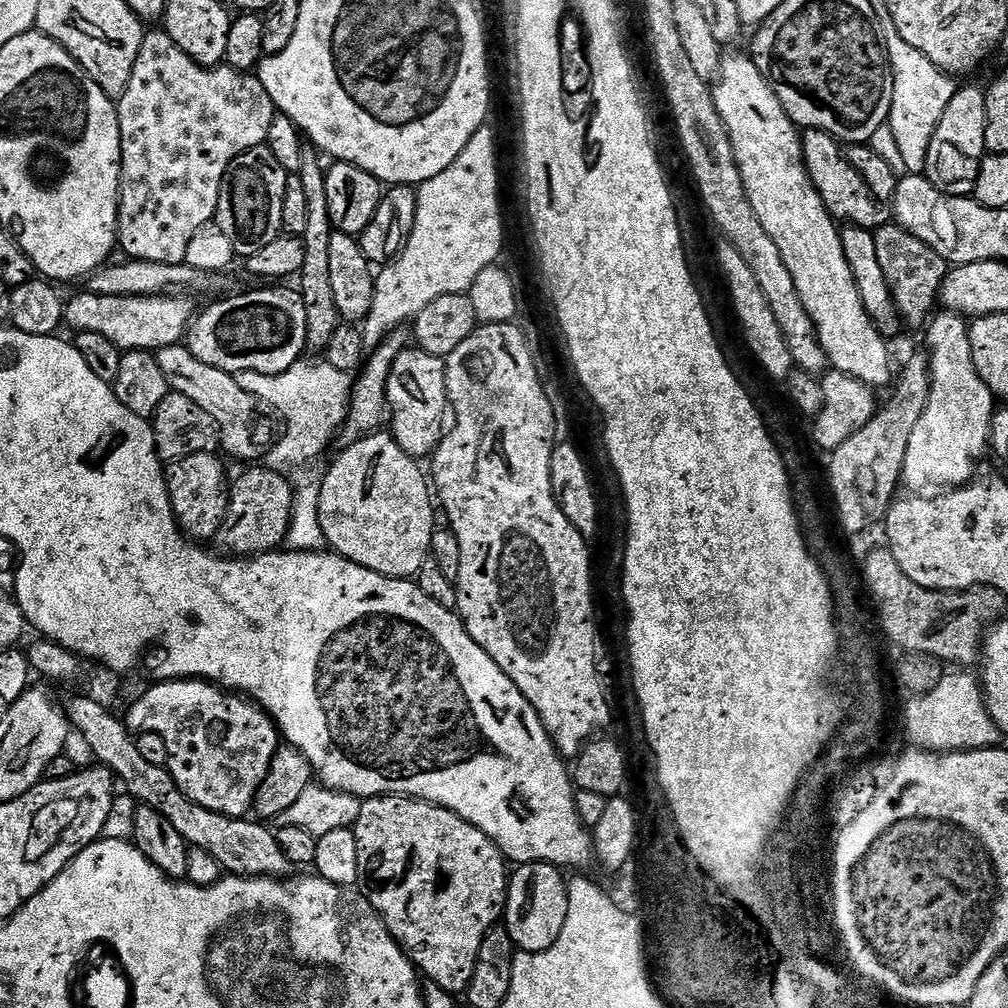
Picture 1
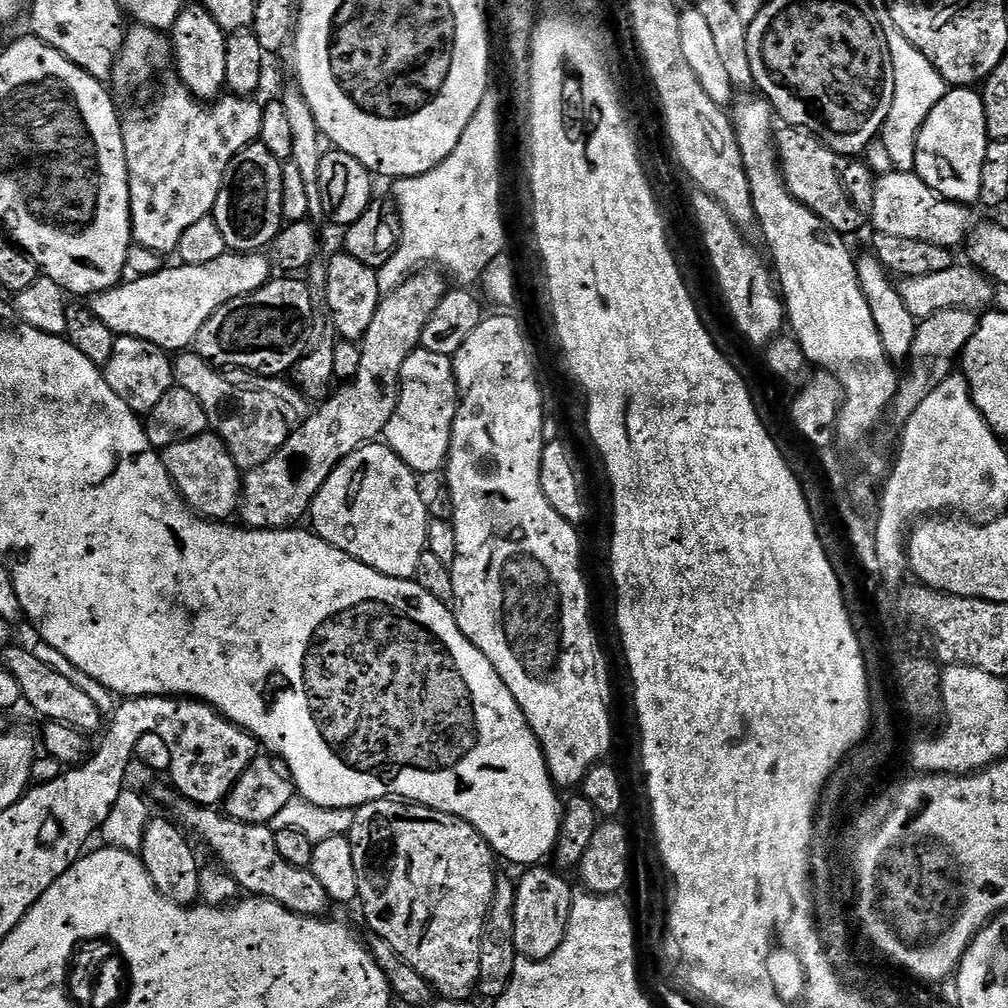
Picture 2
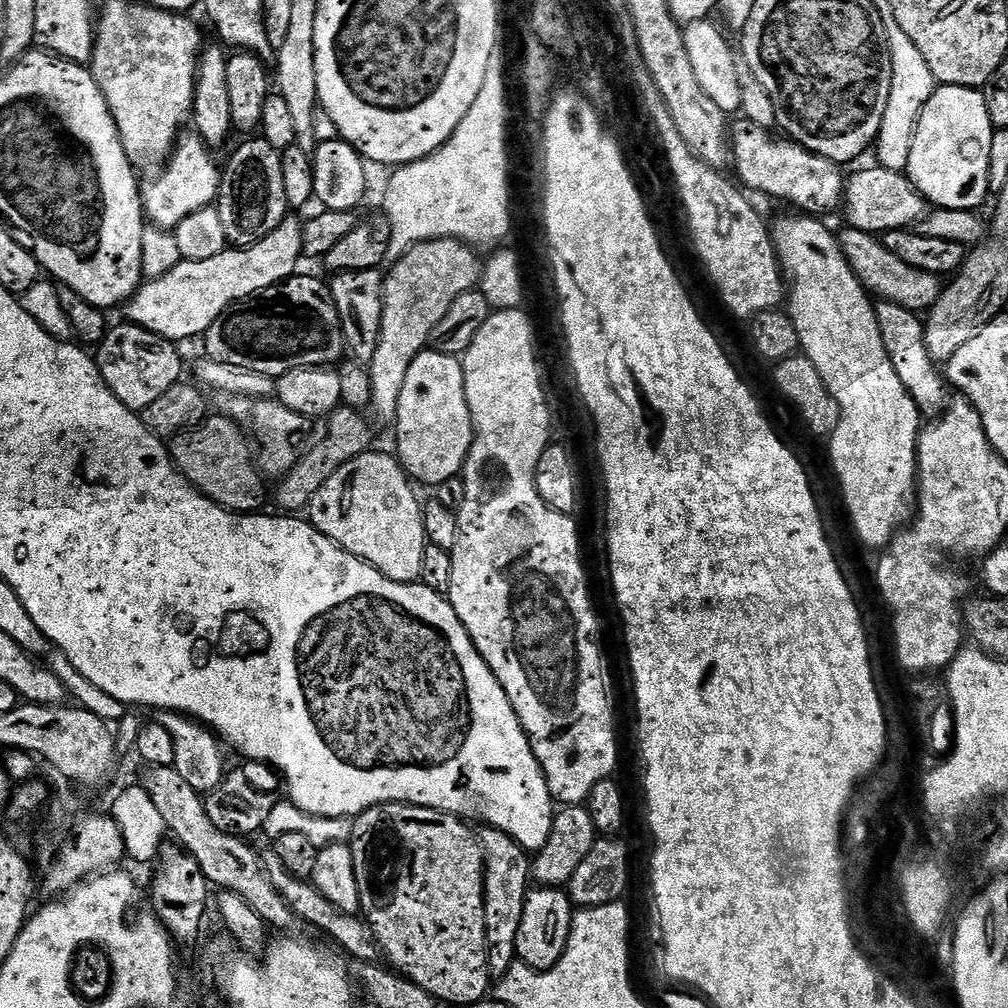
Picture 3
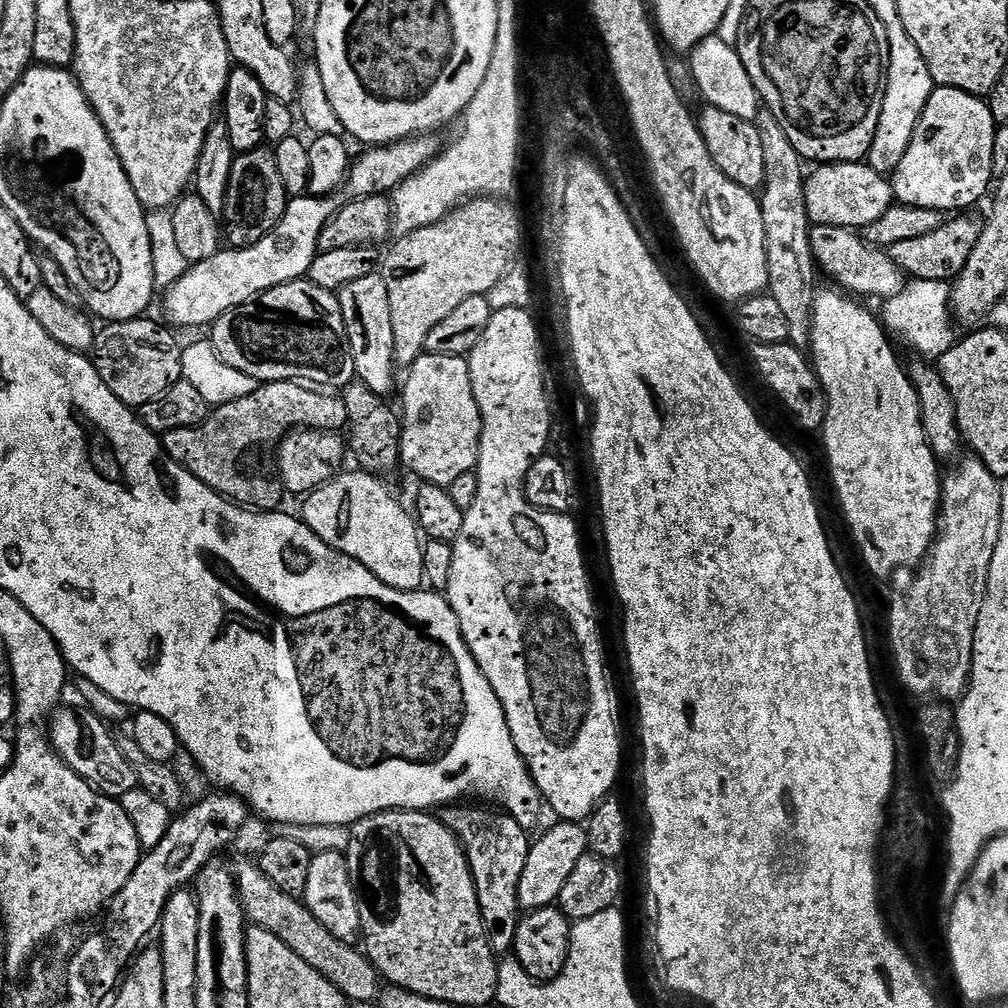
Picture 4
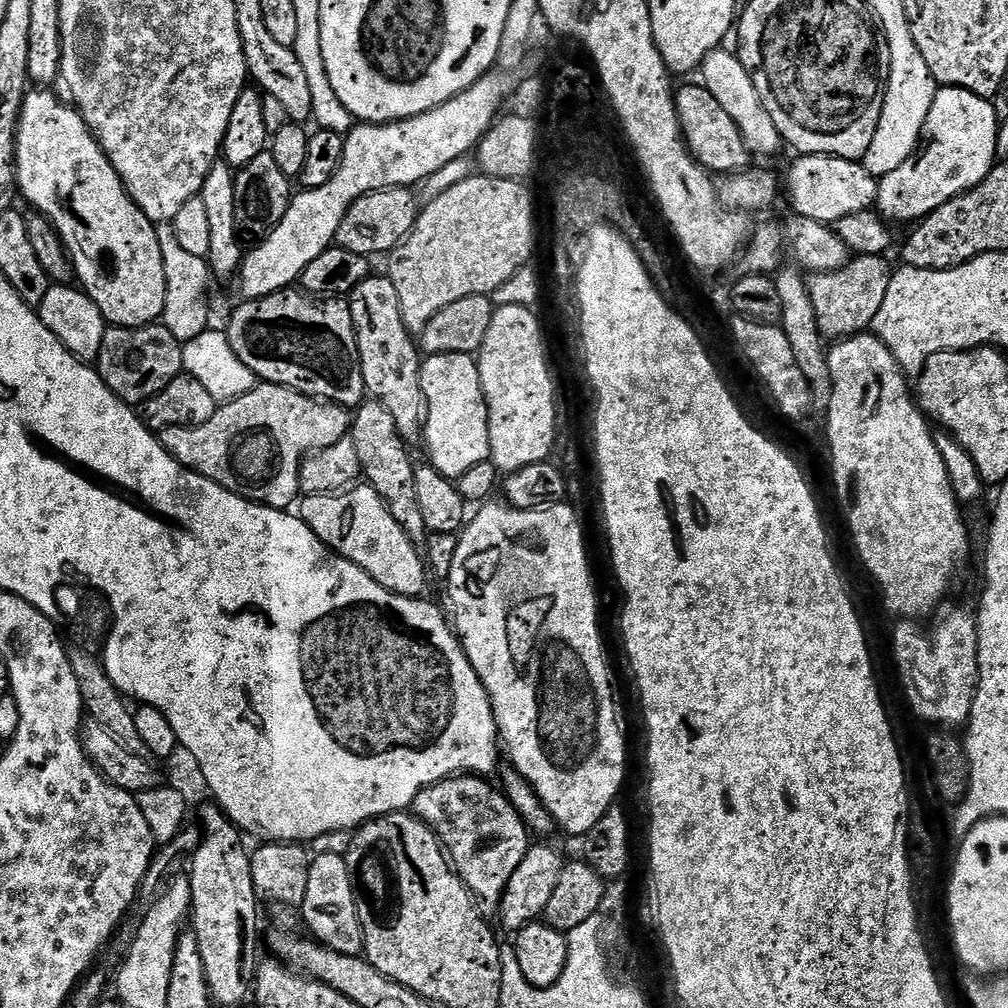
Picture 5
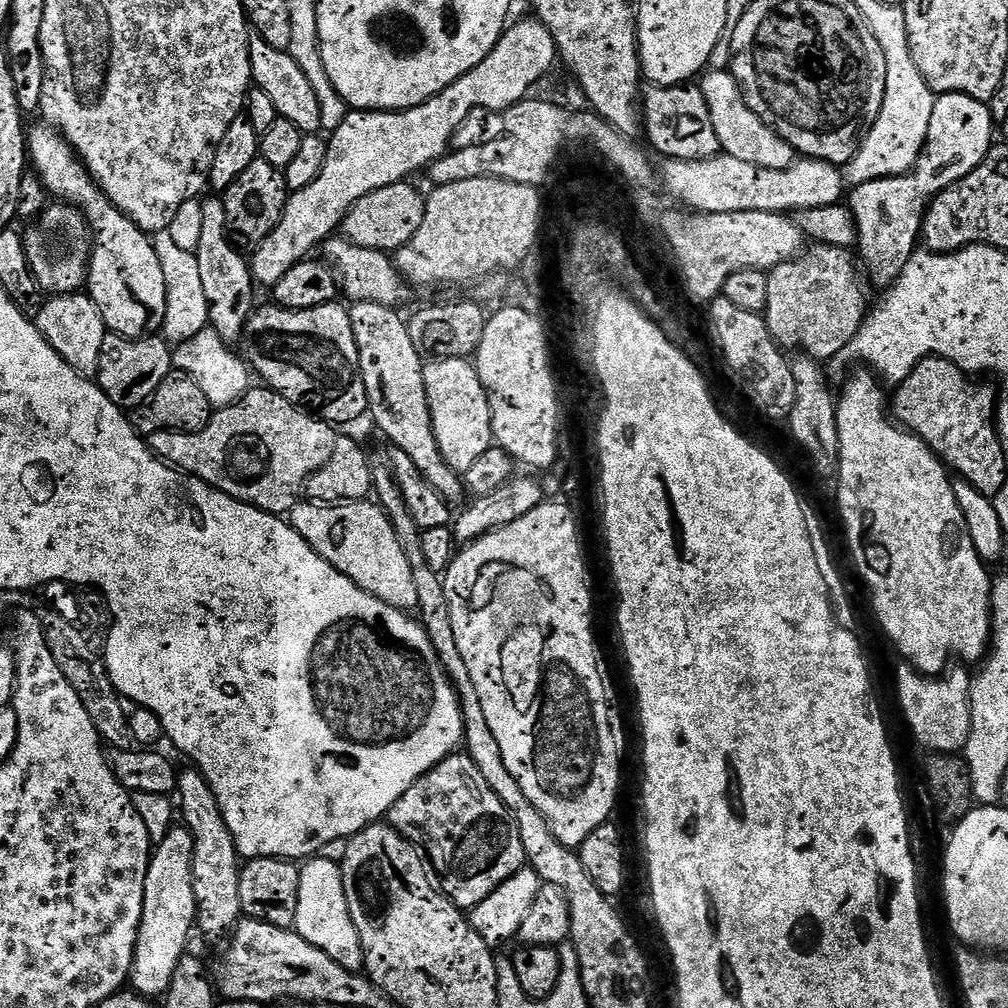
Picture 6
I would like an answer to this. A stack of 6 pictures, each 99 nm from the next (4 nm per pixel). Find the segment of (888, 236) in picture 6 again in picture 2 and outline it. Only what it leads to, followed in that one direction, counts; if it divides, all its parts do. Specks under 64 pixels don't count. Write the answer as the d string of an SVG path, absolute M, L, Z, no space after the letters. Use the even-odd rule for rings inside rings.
M968 86L953 87L930 110L930 118L918 134L914 171L938 195L956 204L975 205L980 199L982 162L986 162L989 143L983 95Z

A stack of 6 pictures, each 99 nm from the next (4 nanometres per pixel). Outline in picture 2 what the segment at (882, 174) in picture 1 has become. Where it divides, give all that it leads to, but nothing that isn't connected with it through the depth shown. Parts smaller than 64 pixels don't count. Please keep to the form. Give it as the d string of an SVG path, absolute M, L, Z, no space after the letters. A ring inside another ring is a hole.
M784 126L775 133L776 150L780 167L784 173L793 197L802 206L822 218L841 234L856 232L872 215L874 202L874 177L863 159L856 158L849 163L839 152L835 152L820 137L805 128ZM852 164L852 168L850 165Z

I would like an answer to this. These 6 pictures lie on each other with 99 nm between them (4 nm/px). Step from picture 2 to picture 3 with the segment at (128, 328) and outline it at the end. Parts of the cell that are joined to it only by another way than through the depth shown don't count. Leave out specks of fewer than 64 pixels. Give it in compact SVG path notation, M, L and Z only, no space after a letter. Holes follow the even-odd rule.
M286 218L266 238L249 248L226 250L206 258L206 262L181 260L169 273L141 283L127 301L127 319L173 342L203 337L208 327L227 308L249 296L259 296L270 286L297 275L304 256L304 224Z

